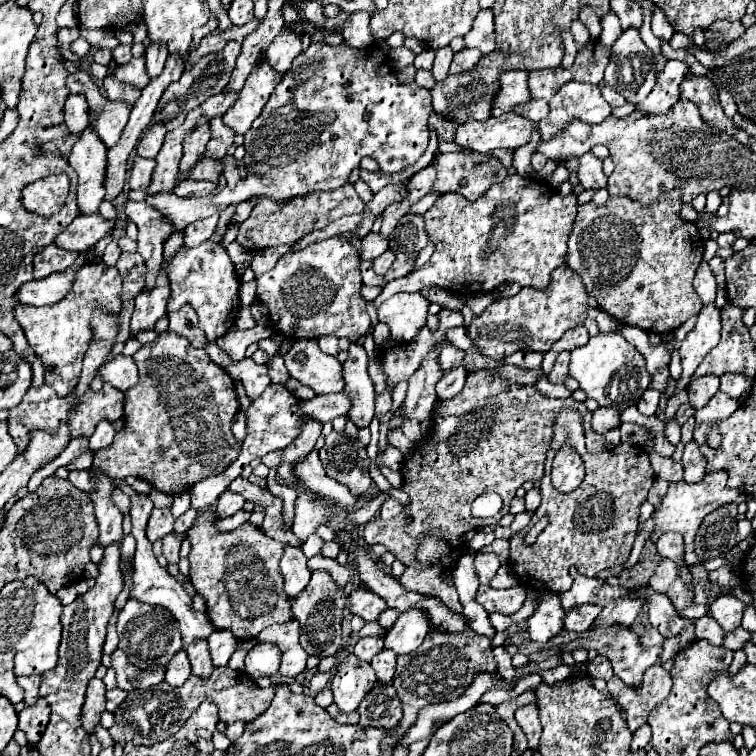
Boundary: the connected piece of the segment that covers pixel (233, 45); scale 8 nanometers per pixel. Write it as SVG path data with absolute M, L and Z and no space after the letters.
M228 42L220 52L212 52L212 54L202 56L190 70L184 72L184 76L178 82L174 82L174 84L170 84L166 88L166 94L160 100L160 108L156 108L154 120L162 122L168 130L172 130L174 126L182 124L182 120L186 118L188 110L194 110L196 106L206 102L210 96L214 96L214 94L224 90L238 54L240 54L240 44L238 42Z

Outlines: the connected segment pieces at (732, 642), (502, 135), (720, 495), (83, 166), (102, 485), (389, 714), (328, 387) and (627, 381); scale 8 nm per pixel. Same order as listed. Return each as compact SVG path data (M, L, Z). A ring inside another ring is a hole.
M742 626L736 628L736 632L732 634L726 634L726 640L724 640L724 648L728 650L742 650L744 644L748 644L752 640L750 632L746 632Z
M514 112L502 114L500 118L488 118L484 122L468 120L458 126L454 142L460 148L488 154L496 148L518 148L530 142L536 124L520 118Z
M720 472L720 474L706 474L702 482L696 482L696 484L688 484L684 480L680 482L674 482L668 486L668 494L662 502L662 506L656 510L656 516L654 516L654 522L656 522L656 528L662 530L662 532L680 532L684 536L685 545L685 561L688 564L697 562L697 555L694 552L694 536L702 524L702 520L714 512L716 508L720 506L726 506L726 504L740 504L740 502L746 502L746 496L740 494L740 490L730 490L726 486L726 480L728 480L728 474L726 472Z
M86 126L80 132L78 142L70 154L70 166L78 172L78 208L82 214L96 214L100 202L104 200L104 166L106 166L106 146L92 130Z
M102 474L92 476L92 482L96 484L96 490L90 494L94 508L96 508L96 520L100 526L100 546L106 548L110 544L120 544L124 534L122 534L122 514L120 510L112 504L110 492L116 488L112 478L104 478Z
M392 684L374 686L372 692L360 704L358 712L360 712L360 722L358 722L360 728L364 726L364 728L392 730L402 720L402 706Z
M298 340L284 356L286 368L298 382L310 386L316 394L336 394L344 390L342 364L324 354L316 340Z
M620 332L598 334L590 338L586 346L572 350L570 376L576 378L580 388L600 406L620 406L620 410L636 406L650 386L650 374L646 370L644 356L630 342L626 342Z

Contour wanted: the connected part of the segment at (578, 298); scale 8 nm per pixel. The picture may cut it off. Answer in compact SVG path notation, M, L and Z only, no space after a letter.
M564 264L552 272L546 290L522 288L512 298L494 300L482 314L472 318L470 326L466 326L466 334L472 338L480 354L494 360L502 360L518 350L534 350L546 354L552 344L564 336L564 332L586 320L587 301L588 294L580 282L580 276Z

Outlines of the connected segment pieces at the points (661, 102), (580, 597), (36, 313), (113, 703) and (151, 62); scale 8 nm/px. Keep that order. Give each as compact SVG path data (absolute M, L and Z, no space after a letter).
M670 60L662 74L658 74L658 82L650 96L638 106L646 114L664 114L670 106L680 100L680 84L690 74L690 66L682 60Z
M576 576L572 588L568 592L558 592L558 598L562 602L562 608L567 612L582 604L606 606L612 600L622 598L630 592L630 589L621 586L609 586L602 579Z
M86 264L84 270L76 276L72 294L62 298L60 302L44 308L20 304L14 310L16 320L26 332L28 344L36 352L36 356L44 362L44 380L46 384L52 384L58 396L68 396L74 392L80 380L82 372L82 360L88 350L88 344L94 338L92 332L92 312L94 310L104 310L108 314L120 314L122 312L122 278L116 268L110 268L106 264Z
M114 688L114 690L108 690L106 692L106 700L108 700L108 704L106 704L106 710L108 712L116 712L118 708L120 708L120 704L126 700L126 692L124 690L120 690L120 688Z
M152 42L146 48L146 68L148 68L150 78L160 76L166 58L168 58L168 48L164 46L164 42Z

